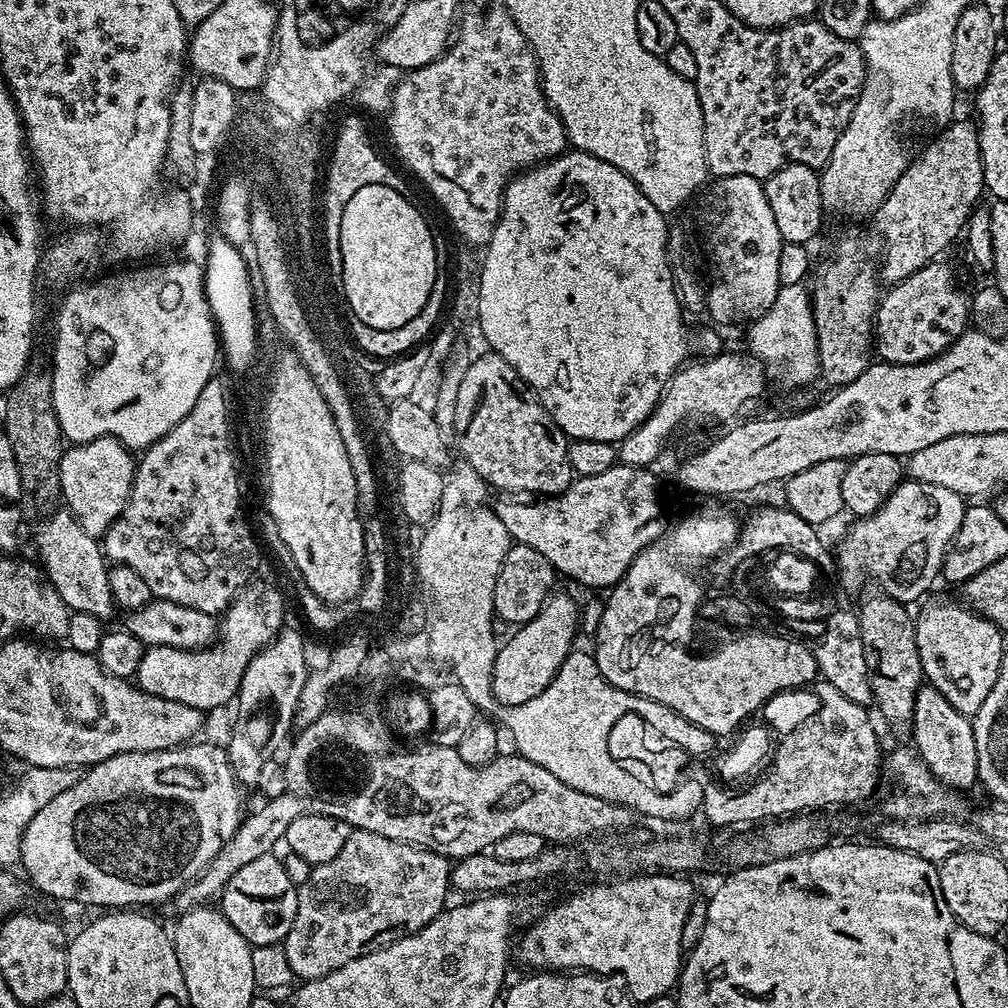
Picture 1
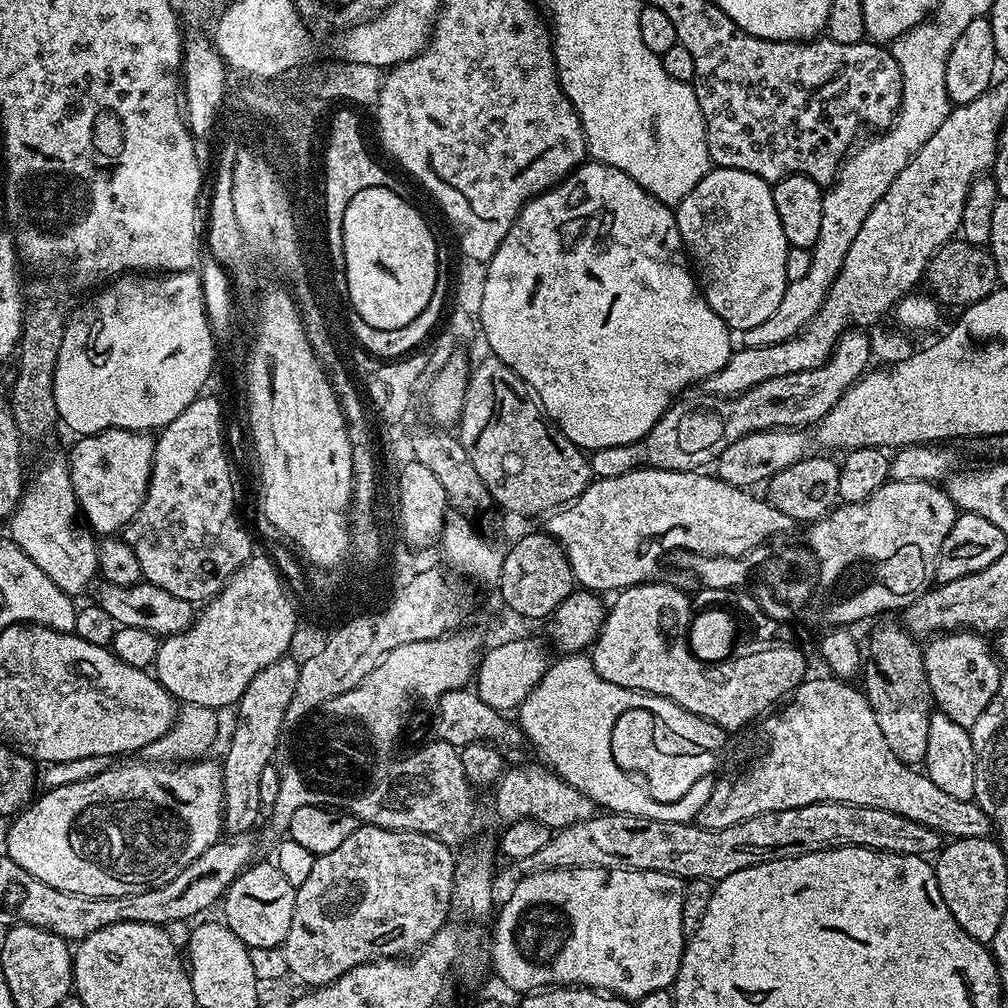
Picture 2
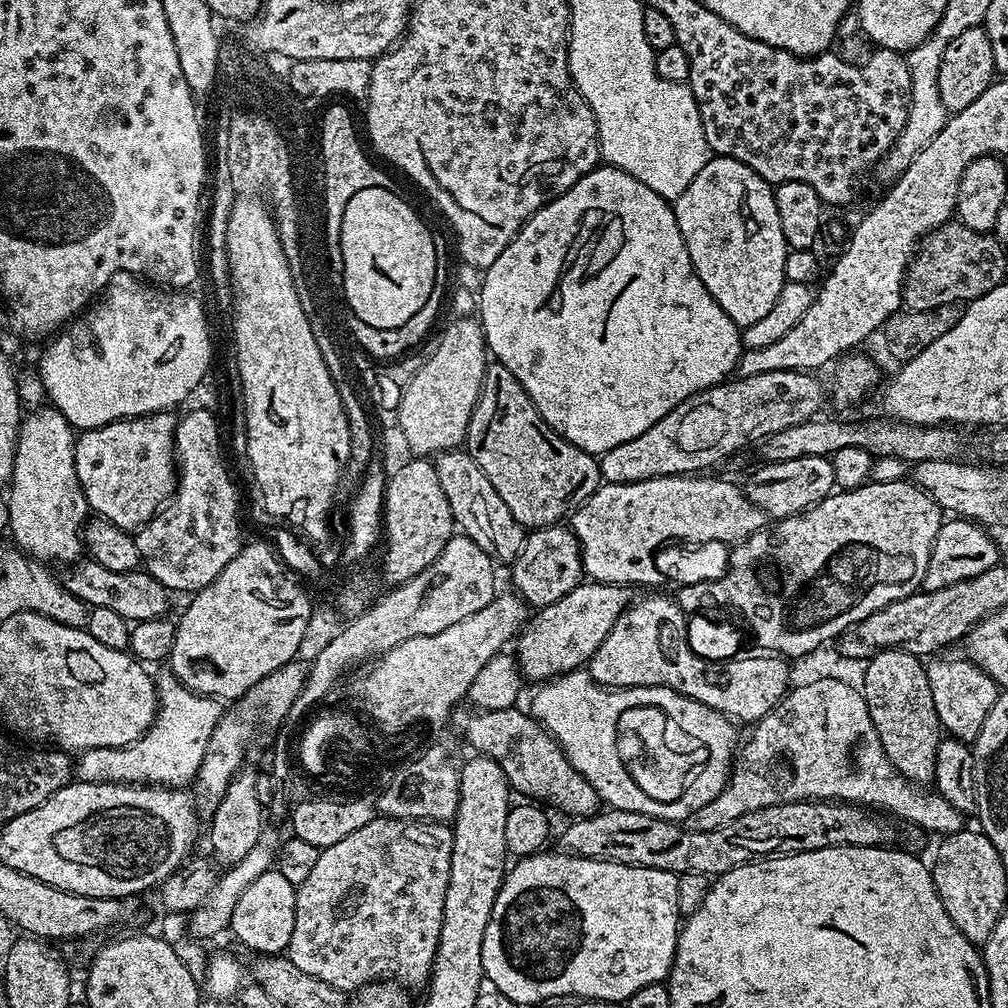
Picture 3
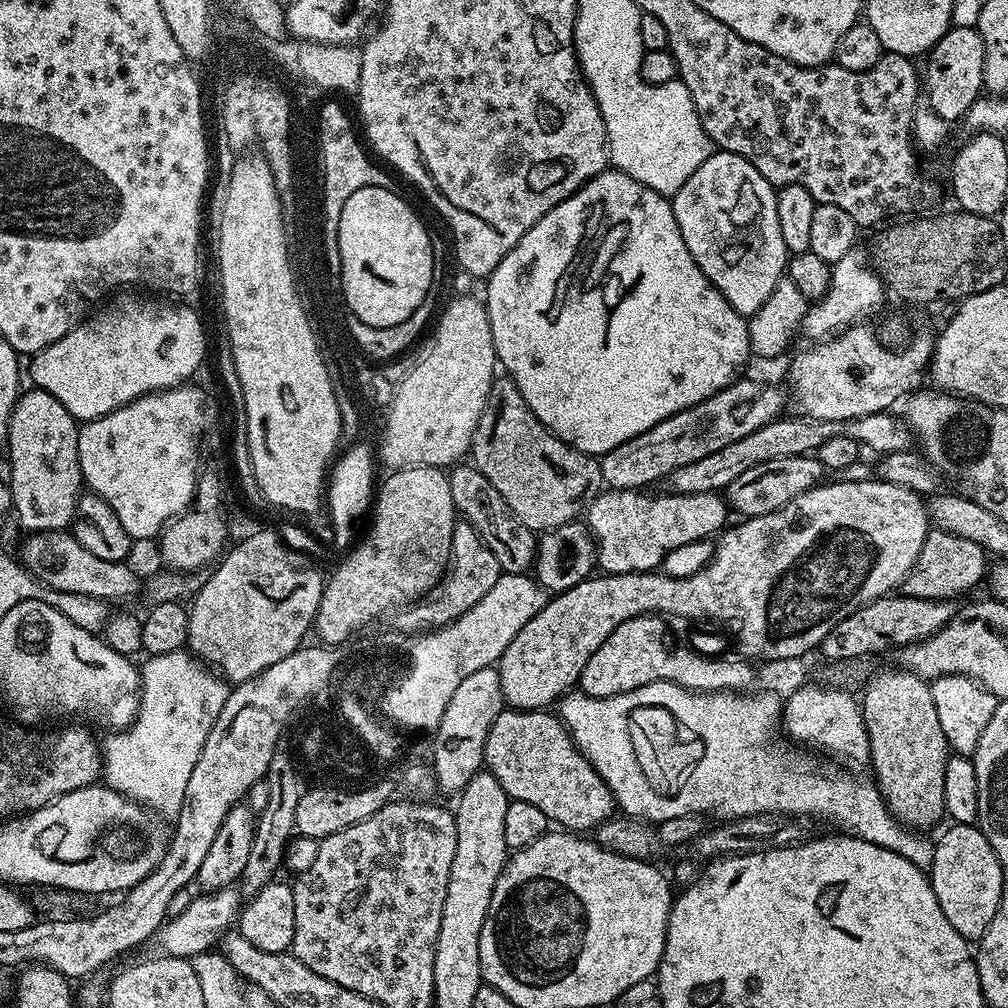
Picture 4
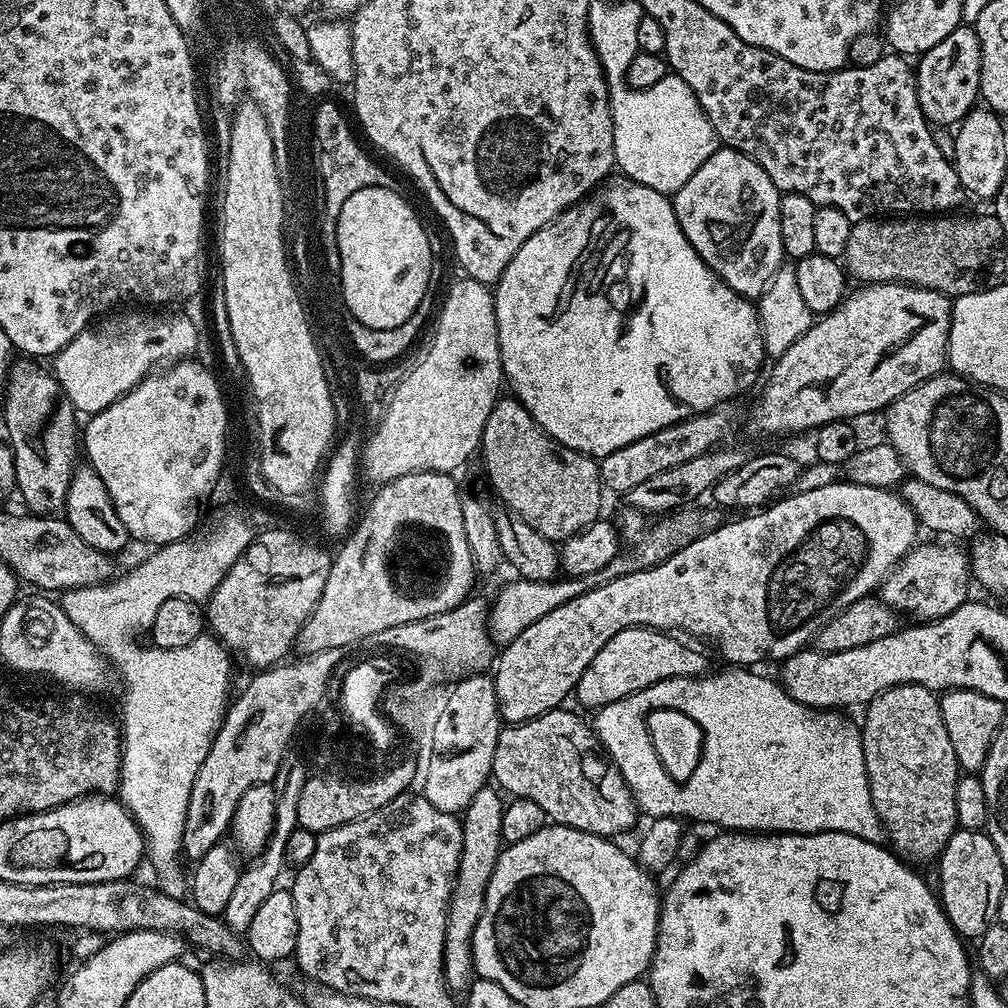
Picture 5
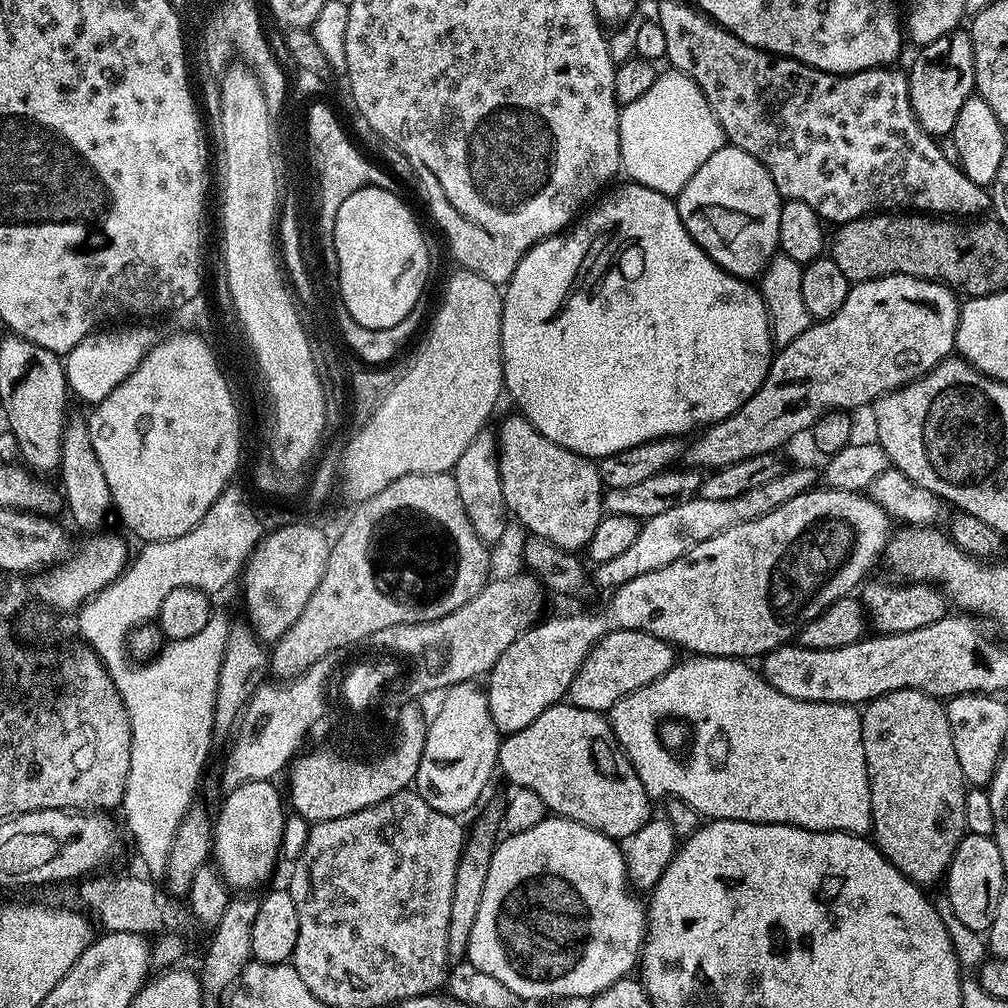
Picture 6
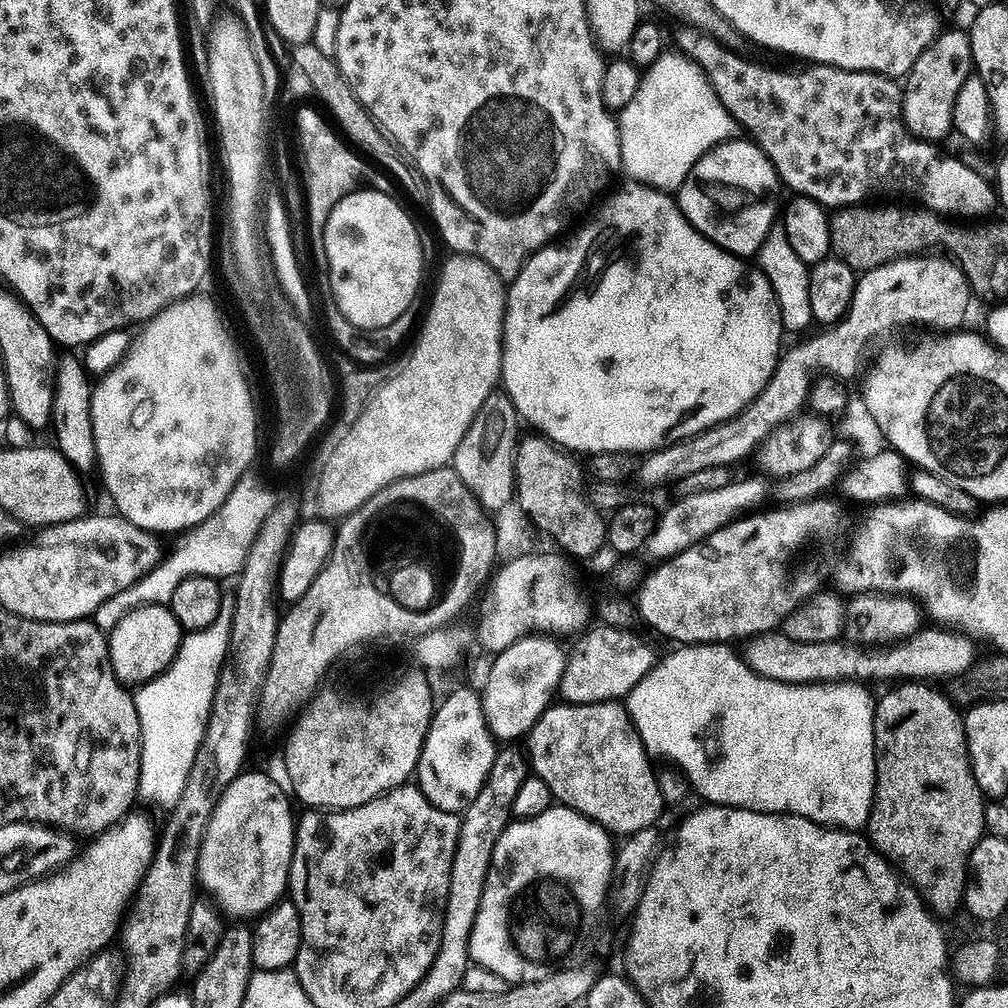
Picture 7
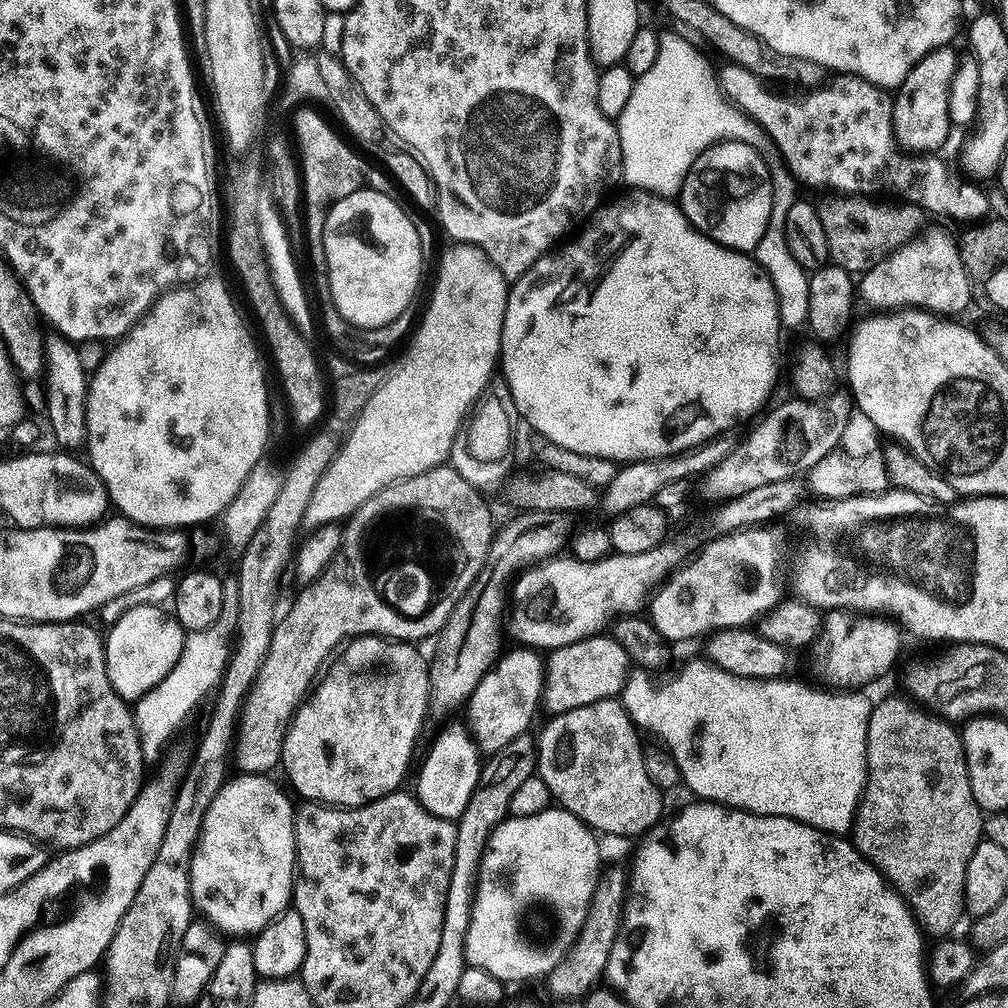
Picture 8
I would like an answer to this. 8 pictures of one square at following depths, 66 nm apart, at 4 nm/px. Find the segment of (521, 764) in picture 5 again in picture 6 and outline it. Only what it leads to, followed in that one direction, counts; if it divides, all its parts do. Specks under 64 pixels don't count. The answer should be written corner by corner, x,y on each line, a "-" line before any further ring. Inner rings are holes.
561,702
548,707
529,726
509,733
501,741
497,767
513,787
530,789
538,794
553,815
576,821
612,839
627,840
635,834
632,824
636,824
636,831
640,830
651,819
652,812
644,812
644,808
640,808
640,812
632,816
628,808
620,808
620,820
612,816
612,808
608,808
608,760
612,760
612,752
608,752
608,744
615,741
612,725
603,713
582,710
581,707

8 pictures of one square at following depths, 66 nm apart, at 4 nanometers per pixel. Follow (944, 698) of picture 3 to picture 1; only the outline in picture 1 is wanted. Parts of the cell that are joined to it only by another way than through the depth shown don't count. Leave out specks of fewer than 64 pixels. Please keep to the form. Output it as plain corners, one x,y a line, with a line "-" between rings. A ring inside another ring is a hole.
936,600
933,604
926,605
920,616
918,612
915,617
918,658
922,662
924,680
936,688
955,710
971,718
978,714
978,710
982,710
982,702
986,702
990,690
994,690
994,682
998,682
998,670
1002,666
1002,658
1006,655
1006,636
986,617
978,615
967,606
957,604
951,604
948,600

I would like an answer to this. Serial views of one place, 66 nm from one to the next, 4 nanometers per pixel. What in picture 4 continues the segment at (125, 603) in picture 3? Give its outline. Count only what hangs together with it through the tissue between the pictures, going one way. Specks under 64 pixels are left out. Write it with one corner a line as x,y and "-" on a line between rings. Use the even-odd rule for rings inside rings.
71,531
59,532
33,532
27,537
24,544
22,563
44,588
53,588
56,592
69,592
70,594
86,594
90,598
98,598
105,602
112,600
128,600
140,588
140,580
128,562
106,562
106,558
98,558
78,542

